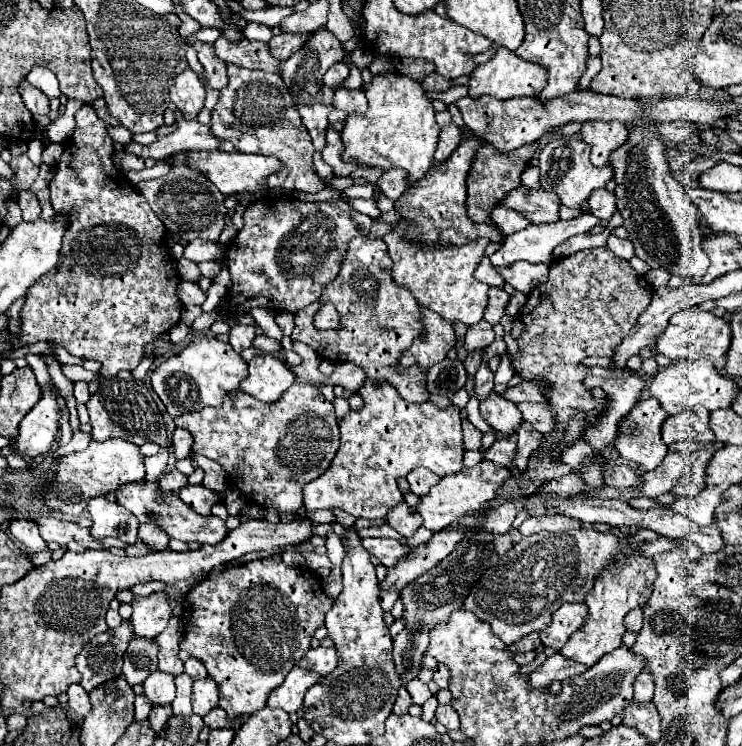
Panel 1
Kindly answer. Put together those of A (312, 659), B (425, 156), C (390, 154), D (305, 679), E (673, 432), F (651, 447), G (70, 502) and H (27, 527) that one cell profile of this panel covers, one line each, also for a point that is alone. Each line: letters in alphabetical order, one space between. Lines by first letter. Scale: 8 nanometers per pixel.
A
B C
D
E
F
G
H

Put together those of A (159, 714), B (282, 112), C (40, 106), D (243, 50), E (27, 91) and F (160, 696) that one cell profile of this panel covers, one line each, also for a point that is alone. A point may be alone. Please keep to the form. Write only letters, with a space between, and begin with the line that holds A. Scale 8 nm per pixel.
A
B
C E
D
F

